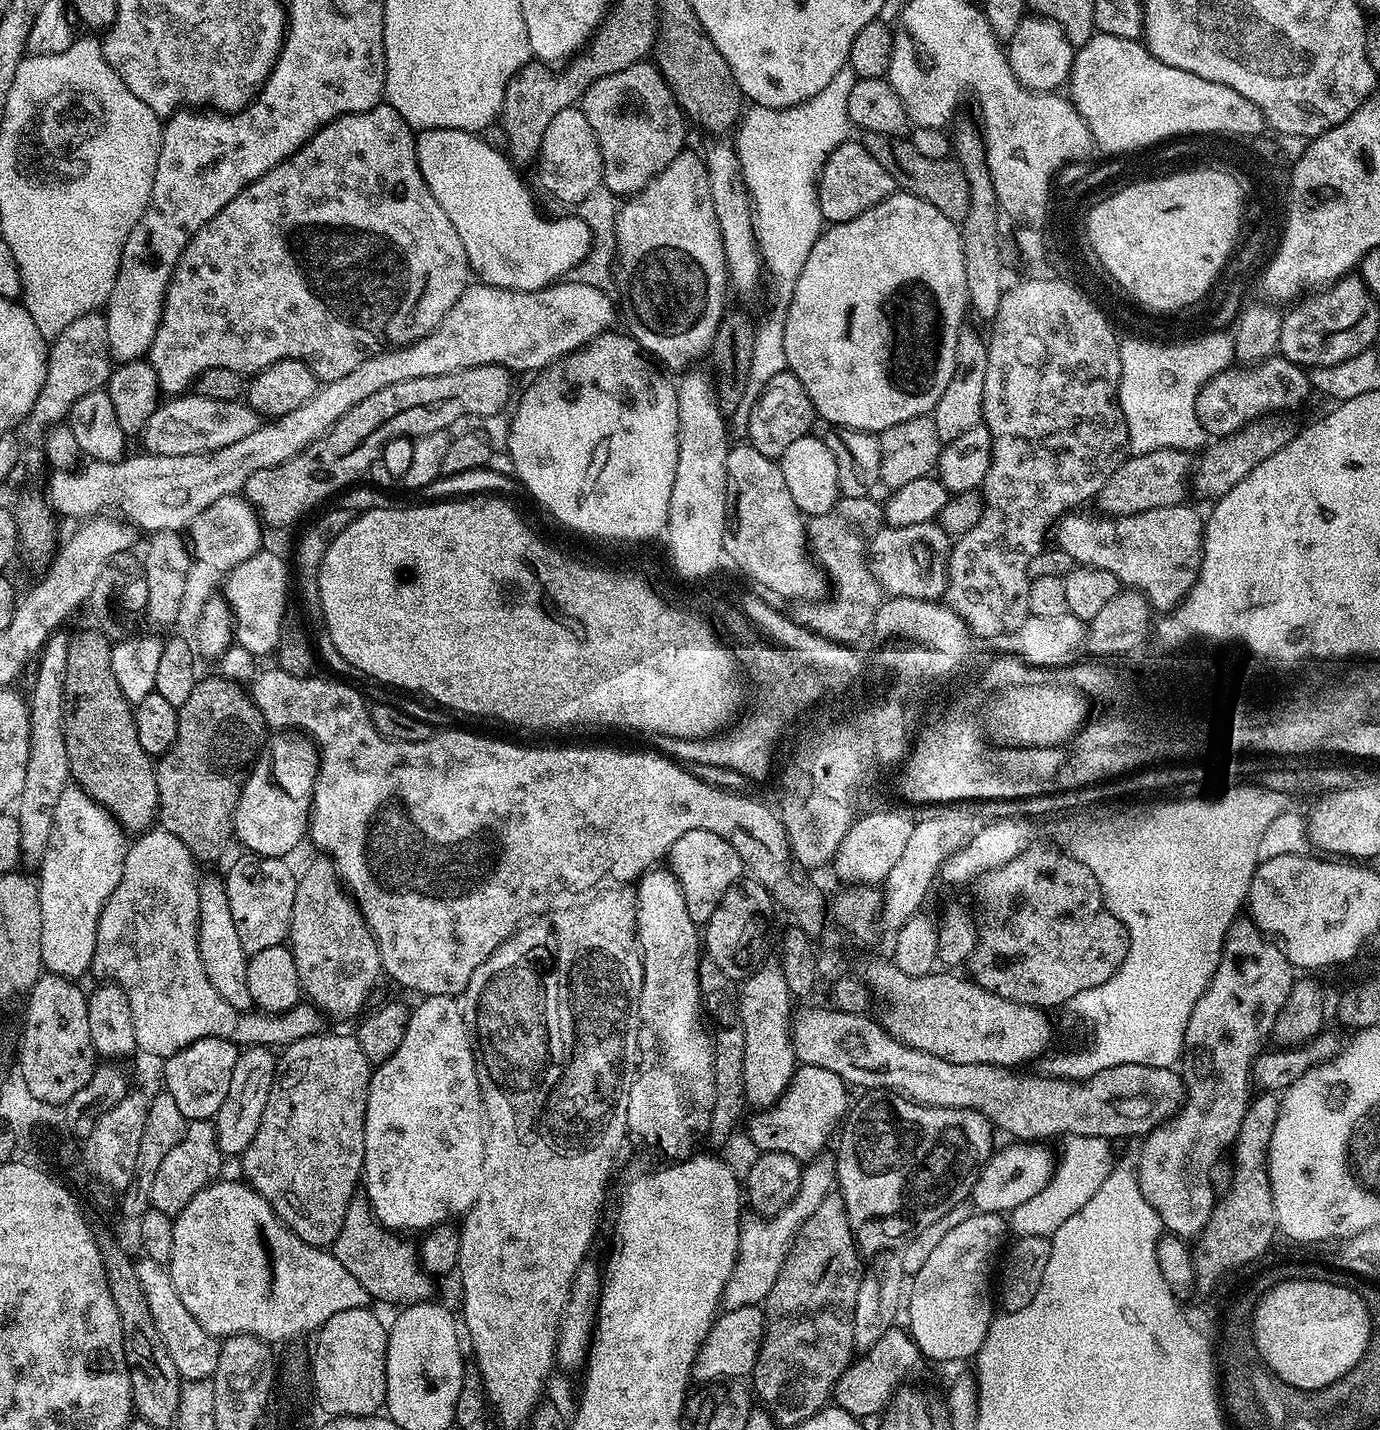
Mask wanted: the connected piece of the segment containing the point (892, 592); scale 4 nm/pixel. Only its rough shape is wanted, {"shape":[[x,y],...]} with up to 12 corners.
{"shape":[[939,523],[881,527],[866,545],[889,597],[943,597]]}

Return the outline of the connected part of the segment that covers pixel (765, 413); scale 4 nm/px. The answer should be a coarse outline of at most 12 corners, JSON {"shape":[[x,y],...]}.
{"shape":[[794,373],[774,374],[750,410],[747,443],[779,458],[816,417]]}

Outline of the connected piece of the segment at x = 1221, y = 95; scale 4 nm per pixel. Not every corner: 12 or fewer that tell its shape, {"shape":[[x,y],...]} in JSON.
{"shape":[[1096,32],[1066,92],[1110,154],[1160,135],[1266,128],[1238,90]]}

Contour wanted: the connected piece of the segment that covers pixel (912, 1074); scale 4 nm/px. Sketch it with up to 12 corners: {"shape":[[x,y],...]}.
{"shape":[[804,1008],[800,1064],[860,1090],[969,1108],[1016,1142],[1142,1138],[1187,1097],[1175,1069],[1089,1080],[955,1064],[868,1014]]}

